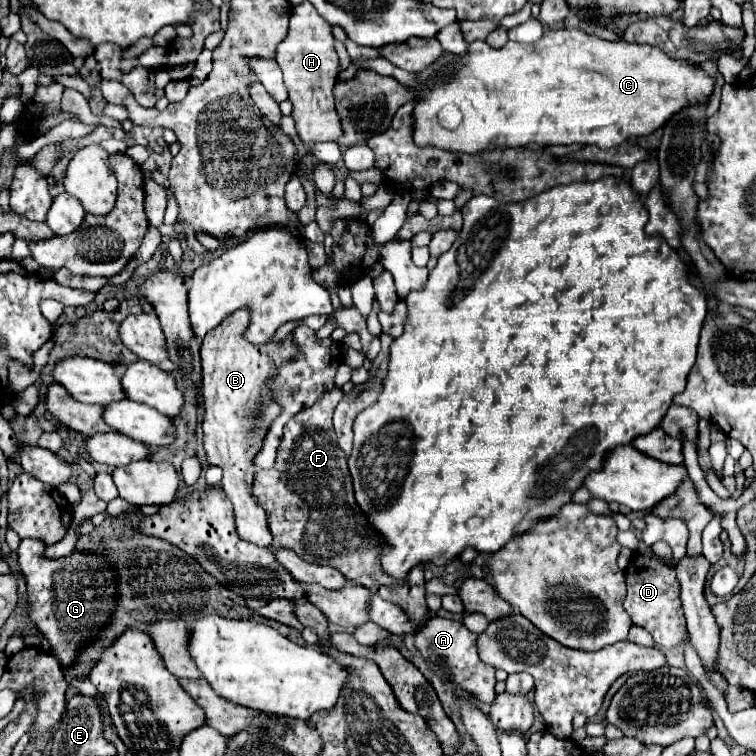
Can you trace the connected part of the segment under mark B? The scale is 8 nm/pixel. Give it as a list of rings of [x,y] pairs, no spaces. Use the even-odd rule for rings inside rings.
[[[236,310],[218,328],[208,332],[208,336],[202,342],[202,430],[208,466],[220,466],[224,470],[220,488],[234,506],[236,532],[240,540],[268,548],[272,544],[272,534],[266,524],[266,514],[264,508],[260,508],[256,498],[252,496],[252,480],[256,470],[252,466],[252,456],[258,452],[268,426],[280,414],[280,406],[274,398],[270,398],[266,386],[274,380],[274,374],[278,372],[280,364],[288,360],[288,356],[292,356],[298,348],[288,338],[282,342],[270,340],[266,344],[250,344],[242,336],[248,328],[248,322],[248,312]]]

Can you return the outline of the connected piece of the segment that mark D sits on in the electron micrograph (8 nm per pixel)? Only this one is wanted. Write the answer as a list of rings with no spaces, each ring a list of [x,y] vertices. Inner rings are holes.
[[[636,554],[632,556],[630,564],[626,566],[626,598],[624,610],[630,614],[632,622],[644,630],[648,630],[654,642],[664,648],[672,650],[674,646],[686,640],[686,624],[684,624],[684,610],[680,604],[680,584],[672,566],[656,556]]]

